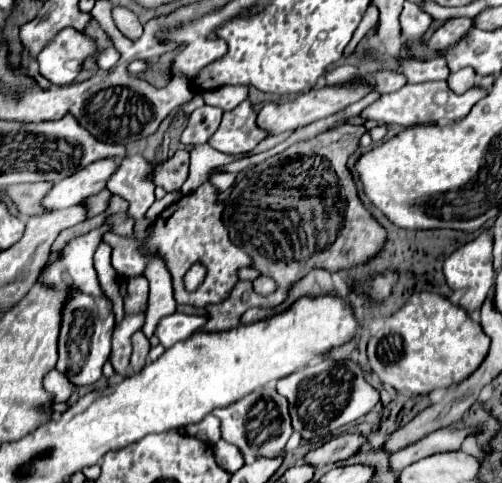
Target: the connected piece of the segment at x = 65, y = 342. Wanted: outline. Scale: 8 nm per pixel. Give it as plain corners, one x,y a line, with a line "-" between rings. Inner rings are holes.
102,224
100,228
74,238
64,248
60,258
54,260
44,270
46,284
54,288
64,288
70,296
70,300
66,302
64,314
62,314
62,330
60,330
60,340
58,340
60,358
58,358
56,370
62,372
76,386
90,386
100,380
102,366
110,354
110,330
116,324
112,302
104,296
98,284
98,278
96,278
96,270
92,266
92,256
96,252
96,246
102,242
102,236
106,232
110,232
110,224

